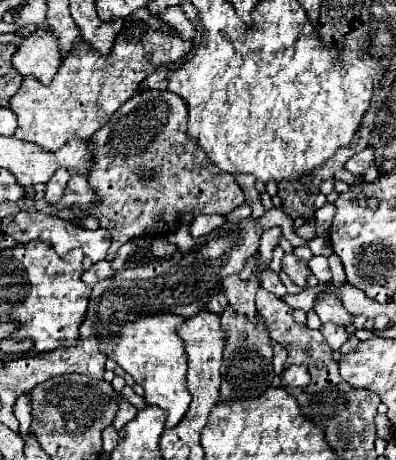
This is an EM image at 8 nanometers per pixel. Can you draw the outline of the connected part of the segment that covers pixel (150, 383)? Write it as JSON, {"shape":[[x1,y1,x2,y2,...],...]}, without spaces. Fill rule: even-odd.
{"shape":[[147,314,133,322,127,322,109,342,99,344,101,352,107,354,107,358,115,360,129,376,133,376,135,384,141,384,145,388,147,404,155,404,167,412,167,428,177,426,191,402,185,380,187,354,177,334,177,326,181,322,183,318,175,314]]}

